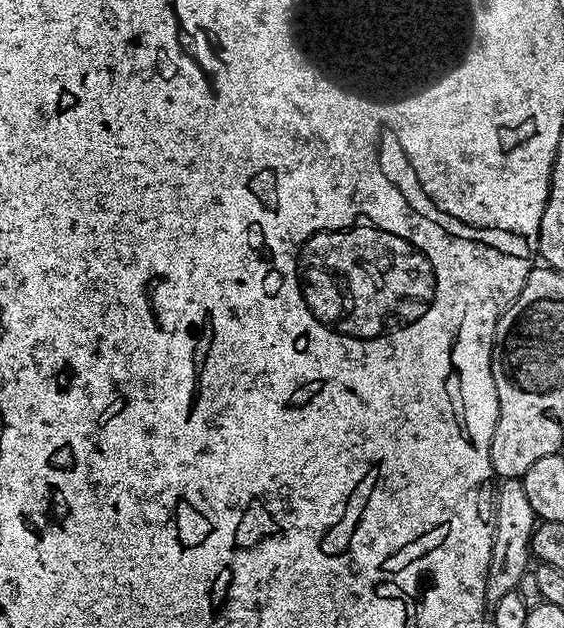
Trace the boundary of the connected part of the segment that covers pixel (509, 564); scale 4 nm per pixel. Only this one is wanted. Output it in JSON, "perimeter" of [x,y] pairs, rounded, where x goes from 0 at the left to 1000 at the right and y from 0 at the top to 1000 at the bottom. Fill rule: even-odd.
{"perimeter":[[[895,760],[885,768],[887,780],[879,785],[879,823],[876,822],[876,841],[872,846],[872,889],[862,916],[860,965],[871,967],[890,955],[895,947],[917,943],[922,935],[926,916],[940,909],[940,889],[943,887],[943,847],[950,844],[954,825],[947,807],[940,807],[940,795],[933,788],[933,775],[927,764],[911,760]]]}

